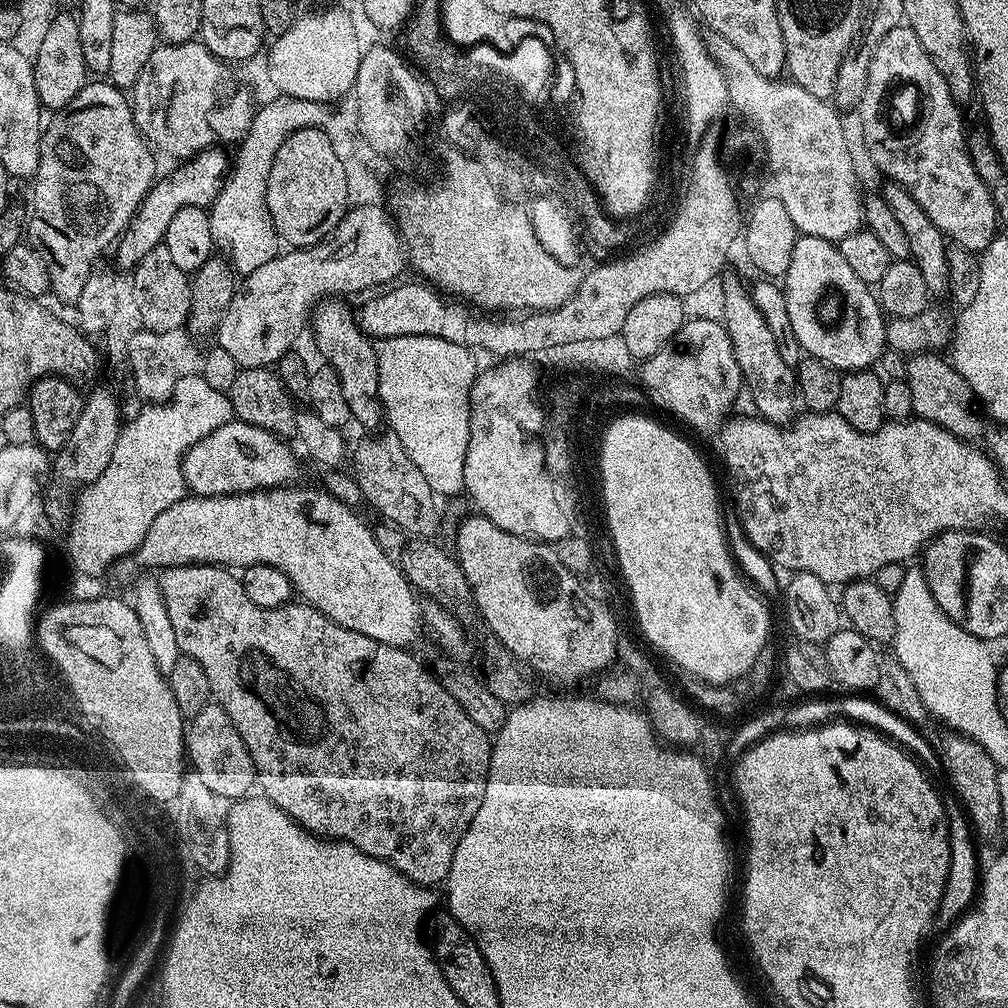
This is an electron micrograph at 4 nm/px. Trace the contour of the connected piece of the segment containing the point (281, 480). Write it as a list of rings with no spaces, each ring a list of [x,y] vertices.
[[[239,418],[226,421],[213,433],[190,446],[181,462],[181,470],[187,491],[194,496],[236,496],[240,492],[262,492],[265,488],[283,488],[291,485],[300,476],[300,460],[292,453],[287,439],[275,436],[267,427],[259,428],[242,422]]]

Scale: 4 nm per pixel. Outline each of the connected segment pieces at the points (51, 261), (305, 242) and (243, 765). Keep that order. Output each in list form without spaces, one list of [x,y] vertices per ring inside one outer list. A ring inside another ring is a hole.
[[[103,83],[85,84],[67,110],[53,115],[56,117],[52,125],[49,128],[47,125],[40,137],[38,170],[30,180],[32,212],[30,208],[26,232],[37,240],[35,243],[46,253],[51,295],[65,300],[68,306],[75,305],[88,276],[97,267],[96,259],[117,243],[158,179],[156,160],[144,141],[147,140],[145,133],[140,132],[134,122],[129,97],[115,84]]]
[[[303,128],[290,134],[278,154],[274,154],[274,166],[270,166],[266,206],[277,236],[293,249],[322,243],[350,209],[350,172],[347,167],[344,169],[328,134],[323,128]]]
[[[209,702],[196,716],[191,717],[186,732],[186,754],[191,767],[202,774],[205,784],[216,790],[220,799],[234,802],[253,791],[256,784],[253,759],[230,716],[220,704]]]

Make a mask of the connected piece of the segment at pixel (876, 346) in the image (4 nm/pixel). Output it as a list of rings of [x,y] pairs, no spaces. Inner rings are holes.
[[[800,236],[790,256],[790,266],[782,277],[786,298],[786,311],[790,313],[790,326],[794,326],[794,338],[798,338],[801,349],[811,359],[826,362],[841,373],[868,370],[872,363],[886,351],[886,313],[880,307],[877,293],[858,274],[854,274],[850,262],[841,254],[839,247],[831,240]]]

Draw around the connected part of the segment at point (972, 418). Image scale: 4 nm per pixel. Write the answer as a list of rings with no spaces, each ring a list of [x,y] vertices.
[[[935,351],[912,354],[907,357],[908,376],[906,383],[913,396],[913,413],[921,420],[929,420],[942,426],[950,434],[969,442],[979,441],[980,431],[984,428],[985,417],[976,413],[977,401],[970,386],[959,376],[947,359]]]

